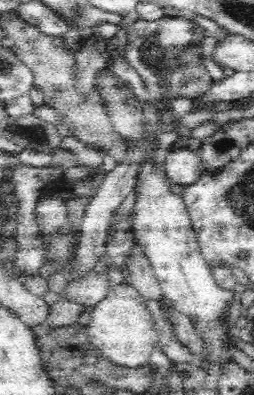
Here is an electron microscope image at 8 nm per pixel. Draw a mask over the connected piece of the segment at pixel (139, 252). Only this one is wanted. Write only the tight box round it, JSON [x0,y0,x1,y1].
[121,242,162,300]

